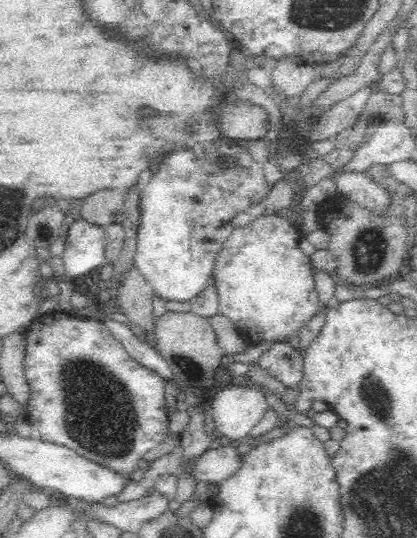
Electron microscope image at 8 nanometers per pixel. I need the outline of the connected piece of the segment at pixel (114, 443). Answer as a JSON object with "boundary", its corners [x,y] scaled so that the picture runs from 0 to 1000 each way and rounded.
{"boundary":[[[132,576],[115,586],[82,591],[62,621],[62,660],[60,660],[60,691],[62,701],[77,717],[77,738],[70,742],[58,771],[67,779],[72,792],[79,796],[84,809],[108,822],[144,825],[165,831],[170,836],[185,838],[185,844],[228,855],[247,868],[271,870],[295,883],[309,883],[331,870],[333,853],[345,851],[345,844],[357,840],[367,829],[376,829],[386,818],[396,814],[403,796],[403,764],[396,745],[396,706],[391,706],[372,690],[343,682],[300,652],[300,647],[271,623],[249,600],[225,595],[204,595],[180,591],[165,582]]]}

